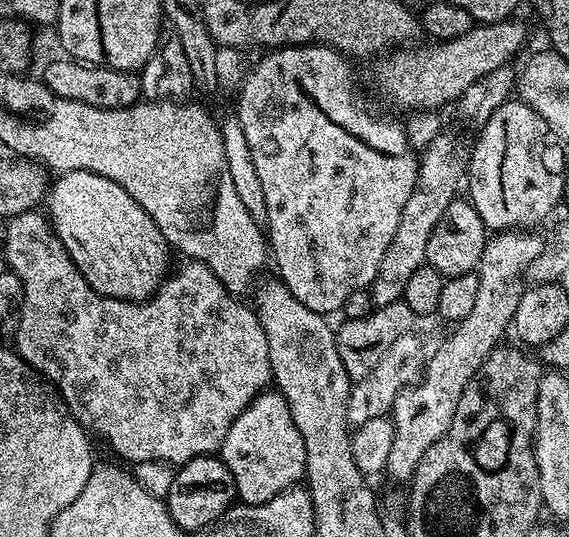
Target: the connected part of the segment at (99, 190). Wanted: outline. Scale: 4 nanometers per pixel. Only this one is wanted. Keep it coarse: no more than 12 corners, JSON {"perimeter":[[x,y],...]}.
{"perimeter":[[65,170],[46,217],[103,298],[170,270],[158,224],[114,180]]}

